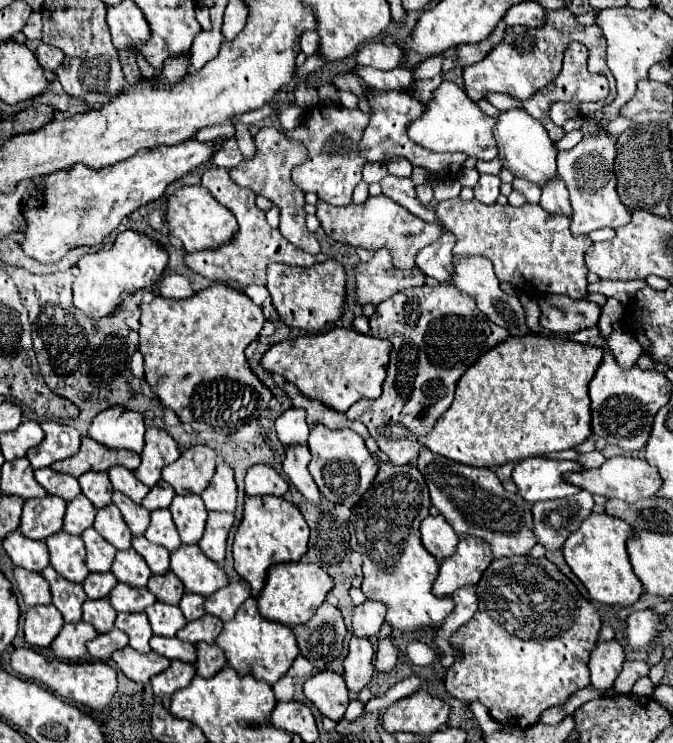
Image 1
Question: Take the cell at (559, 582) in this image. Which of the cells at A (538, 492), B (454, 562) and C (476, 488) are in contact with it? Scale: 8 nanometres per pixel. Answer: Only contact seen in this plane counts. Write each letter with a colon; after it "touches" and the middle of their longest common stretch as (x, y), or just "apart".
A: apart
B: touches (484, 571)
C: touches (511, 556)

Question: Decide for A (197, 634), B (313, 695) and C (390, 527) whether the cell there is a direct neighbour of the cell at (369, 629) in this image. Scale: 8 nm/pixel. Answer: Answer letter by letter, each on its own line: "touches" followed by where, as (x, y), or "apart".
A: apart
B: apart
C: touches (380, 602)

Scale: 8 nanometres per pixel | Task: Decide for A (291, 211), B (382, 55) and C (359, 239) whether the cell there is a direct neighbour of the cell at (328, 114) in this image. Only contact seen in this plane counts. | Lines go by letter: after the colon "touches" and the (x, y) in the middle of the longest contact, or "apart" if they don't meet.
A: touches (299, 164)
B: apart
C: touches (333, 204)

